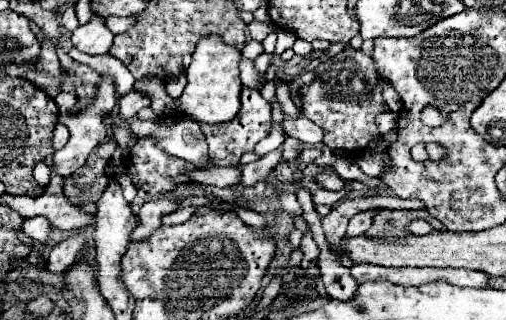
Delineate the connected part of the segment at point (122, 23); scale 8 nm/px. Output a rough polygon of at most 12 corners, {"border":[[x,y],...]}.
{"border":[[107,18],[113,34],[129,30],[135,26],[137,18]]}

